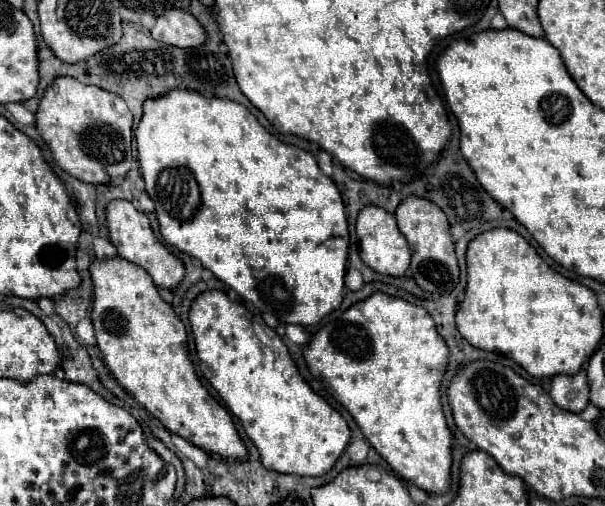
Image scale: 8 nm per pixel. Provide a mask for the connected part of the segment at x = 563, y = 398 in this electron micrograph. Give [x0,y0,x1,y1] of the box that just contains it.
[549,373,589,413]

